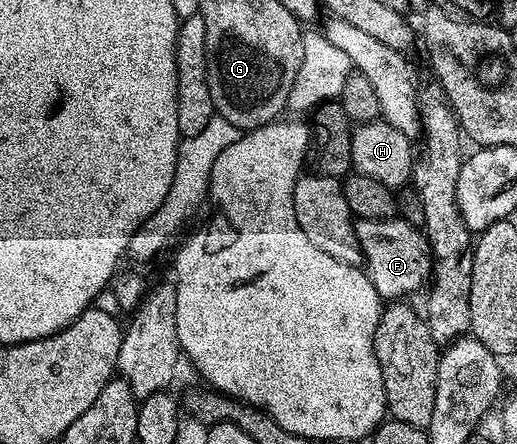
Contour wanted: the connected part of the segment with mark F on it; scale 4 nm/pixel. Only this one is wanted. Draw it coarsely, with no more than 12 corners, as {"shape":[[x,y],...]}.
{"shape":[[358,220],[383,301],[432,276],[430,241],[406,220]]}

